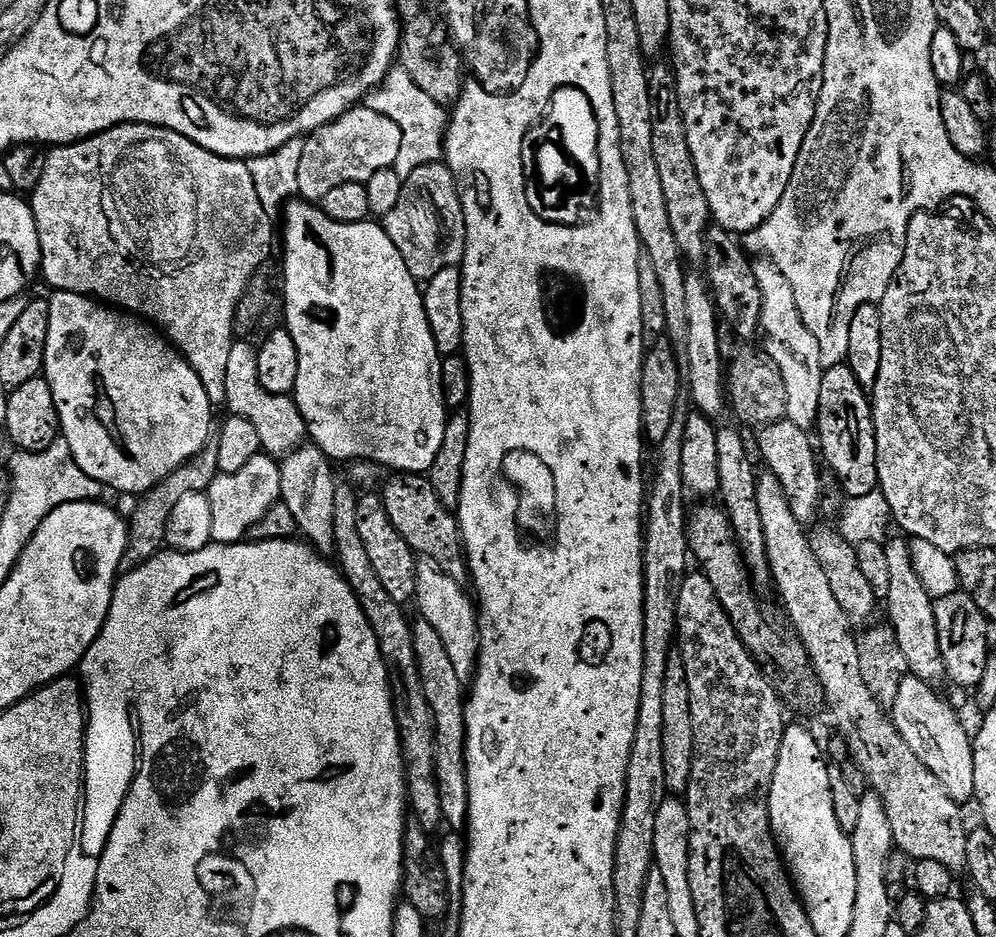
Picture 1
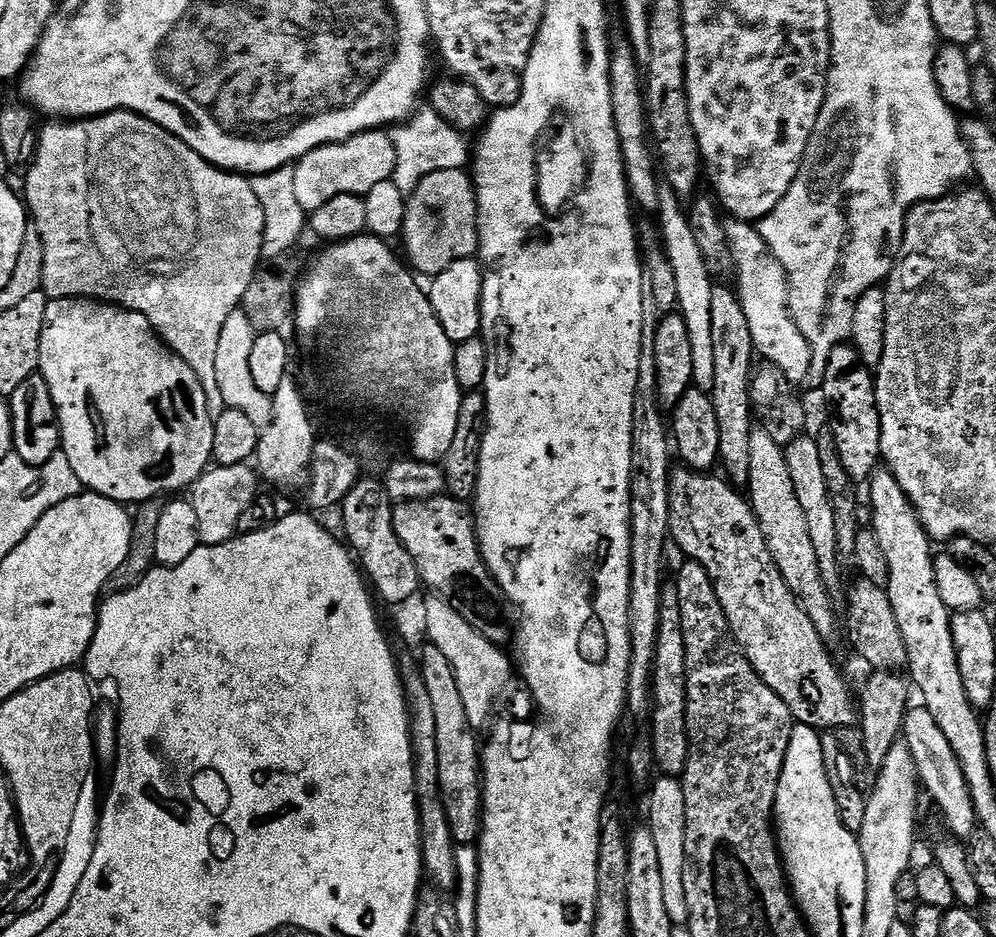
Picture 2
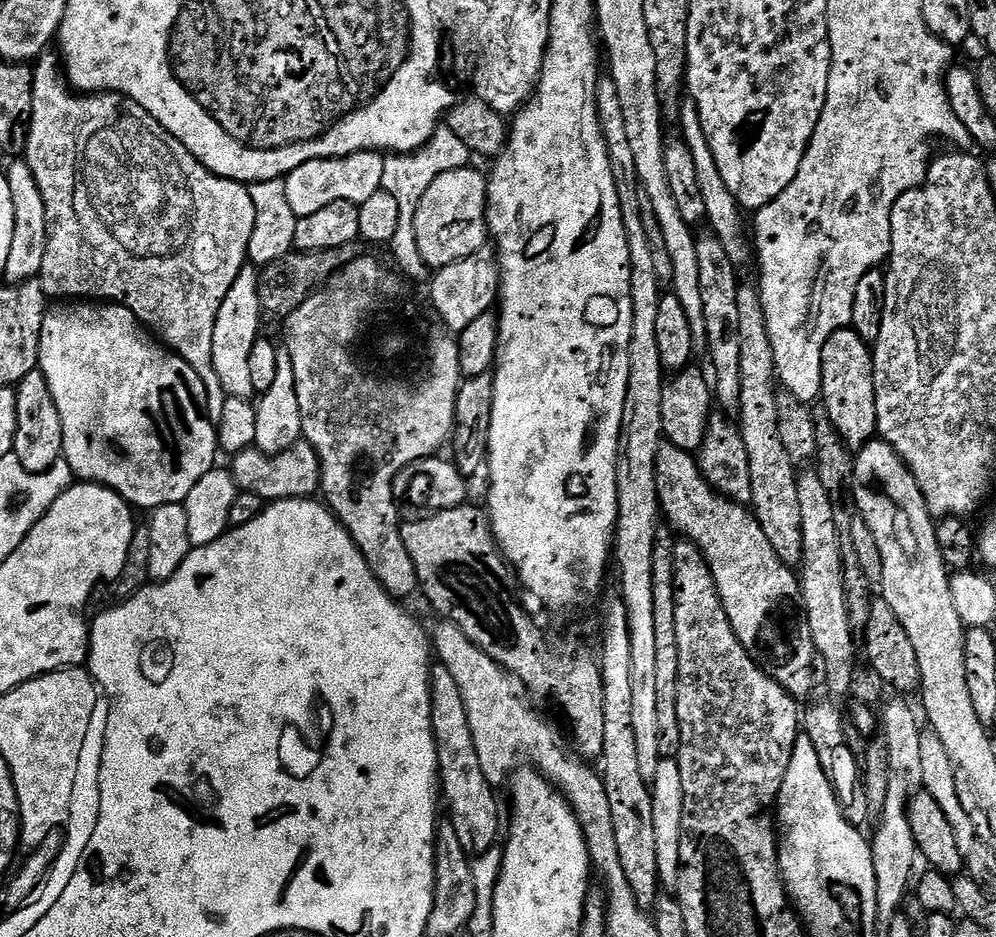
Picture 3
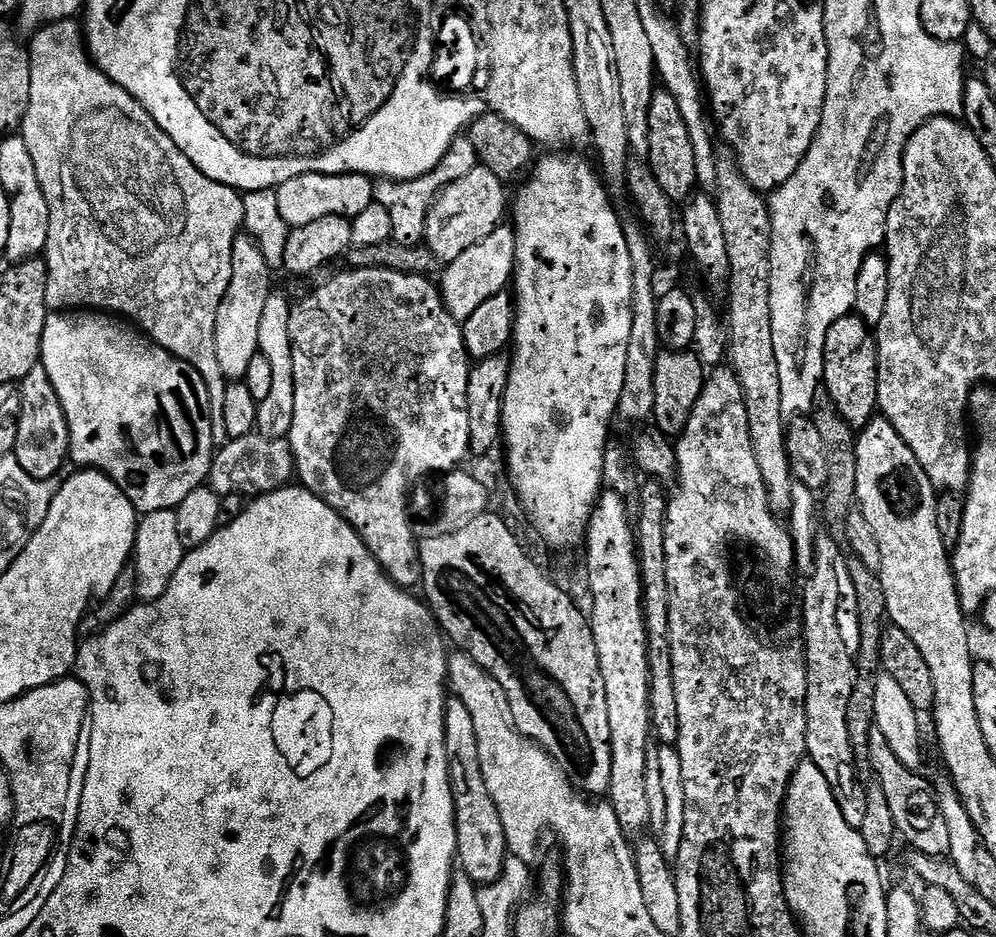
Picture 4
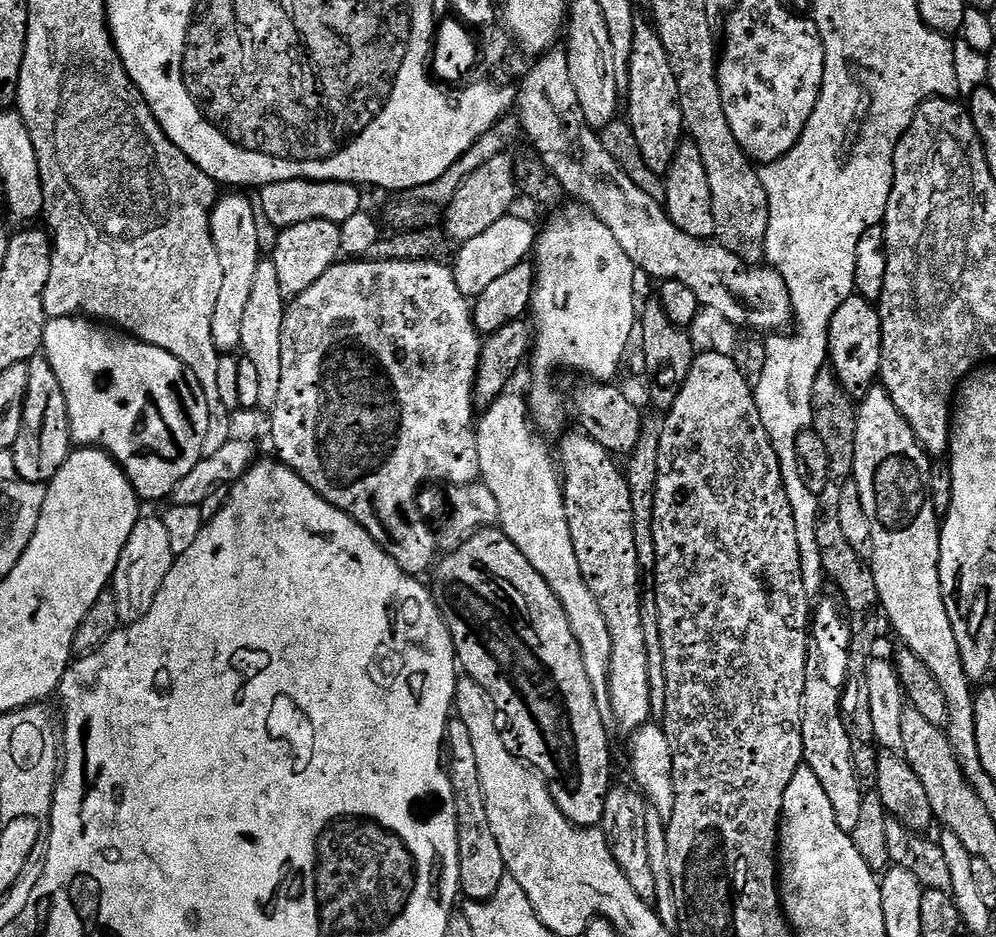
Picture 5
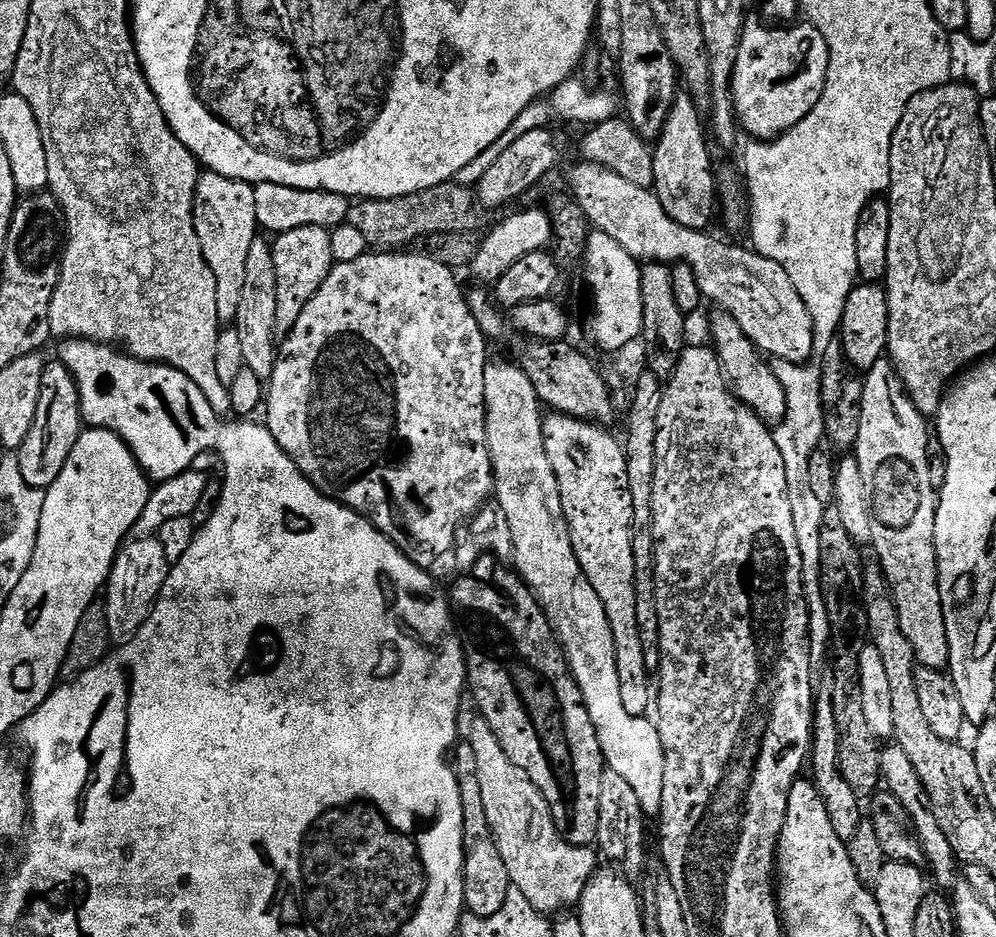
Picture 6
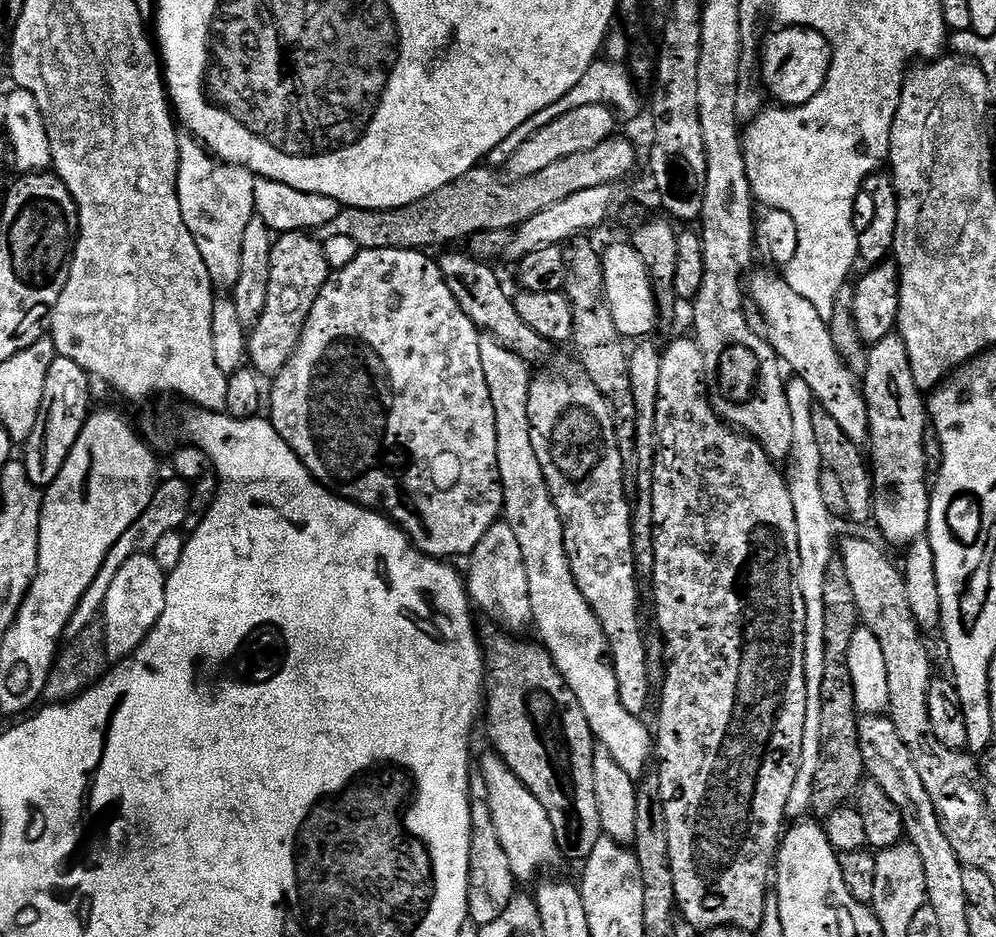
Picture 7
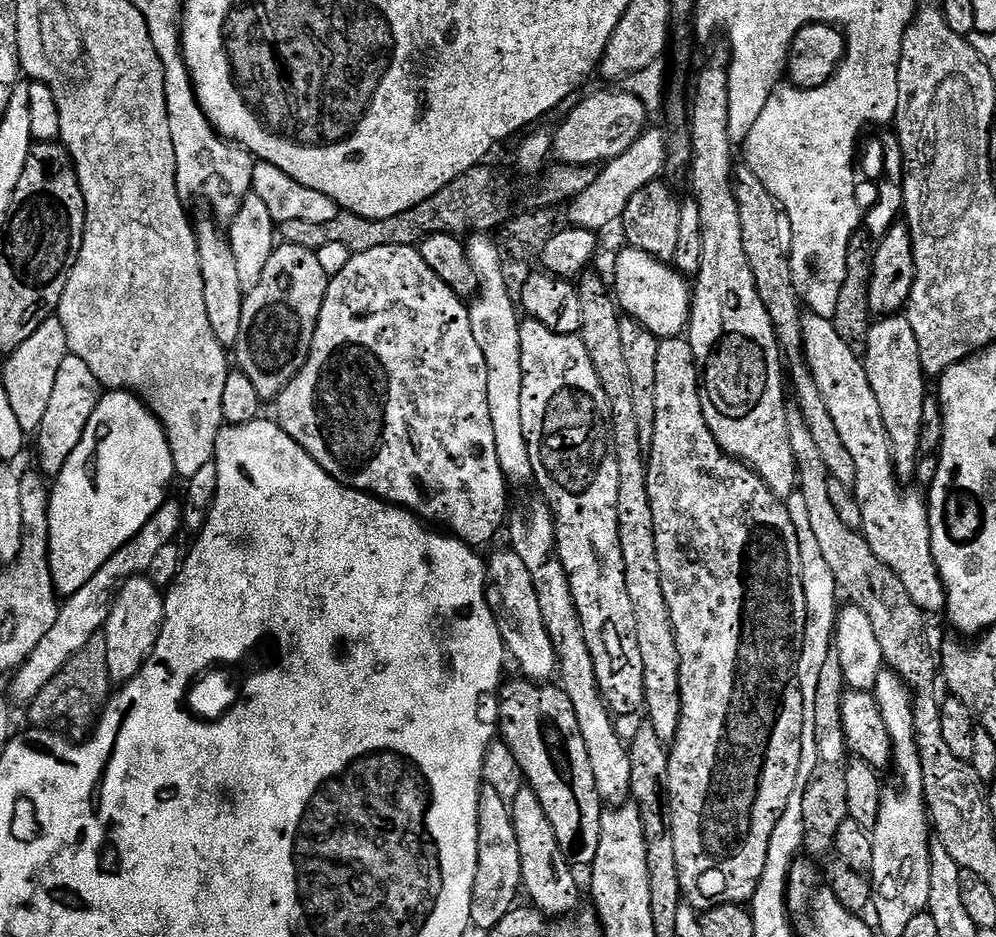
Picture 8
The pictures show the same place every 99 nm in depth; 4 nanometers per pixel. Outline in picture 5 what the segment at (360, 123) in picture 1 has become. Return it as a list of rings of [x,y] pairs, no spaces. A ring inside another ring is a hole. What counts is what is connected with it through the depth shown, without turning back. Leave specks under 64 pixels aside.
[[[287,180],[263,185],[259,189],[259,211],[264,212],[269,222],[279,230],[294,226],[298,222],[325,220],[341,225],[346,218],[354,218],[362,210],[361,189],[355,184],[343,184],[337,180]]]

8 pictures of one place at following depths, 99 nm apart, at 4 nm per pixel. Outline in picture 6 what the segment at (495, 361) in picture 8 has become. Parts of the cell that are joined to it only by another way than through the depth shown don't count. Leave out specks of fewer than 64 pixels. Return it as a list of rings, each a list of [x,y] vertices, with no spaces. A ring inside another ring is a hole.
[[[492,362],[484,369],[484,405],[488,411],[494,500],[502,506],[502,514],[506,514],[510,522],[515,567],[520,579],[532,589],[533,596],[548,615],[553,633],[564,649],[568,671],[580,687],[590,722],[594,722],[605,765],[634,789],[645,817],[656,818],[662,810],[662,738],[648,716],[629,714],[626,706],[622,706],[614,634],[602,598],[598,598],[594,586],[590,586],[574,554],[568,523],[564,521],[558,478],[550,466],[550,458],[546,458],[542,403],[530,378],[515,363],[509,363]]]

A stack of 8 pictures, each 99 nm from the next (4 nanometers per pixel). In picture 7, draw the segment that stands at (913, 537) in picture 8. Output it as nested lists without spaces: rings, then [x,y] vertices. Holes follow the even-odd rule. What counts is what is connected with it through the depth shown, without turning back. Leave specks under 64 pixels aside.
[[[760,272],[753,278],[752,284],[750,280],[746,292],[751,303],[753,300],[757,310],[764,315],[762,332],[768,345],[776,351],[776,355],[787,367],[789,364],[796,371],[793,373],[799,379],[804,380],[806,386],[810,386],[813,401],[819,402],[830,414],[830,418],[834,418],[834,422],[842,426],[842,434],[846,434],[846,438],[850,438],[855,444],[863,445],[869,439],[868,403],[864,400],[864,393],[858,383],[858,378],[850,371],[847,362],[838,354],[838,350],[834,350],[834,338],[830,338],[827,319],[818,310],[814,310],[814,306],[810,306],[810,302],[802,298],[802,294],[794,294],[794,290],[790,290],[783,275],[767,276],[766,273]]]

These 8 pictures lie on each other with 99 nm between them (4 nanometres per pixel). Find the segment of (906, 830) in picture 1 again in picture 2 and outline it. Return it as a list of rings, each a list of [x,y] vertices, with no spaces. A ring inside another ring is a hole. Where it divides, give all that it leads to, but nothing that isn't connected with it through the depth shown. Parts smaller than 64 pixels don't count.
[[[759,426],[753,427],[750,434],[750,478],[746,485],[746,496],[752,512],[760,519],[766,546],[782,578],[790,586],[802,610],[806,610],[810,622],[814,622],[818,634],[831,637],[831,632],[836,628],[836,612],[832,609],[834,600],[818,575],[818,554],[814,554],[814,542],[810,542],[810,530],[806,527],[806,514],[798,502],[798,494],[794,494],[794,478],[790,478],[784,448]]]

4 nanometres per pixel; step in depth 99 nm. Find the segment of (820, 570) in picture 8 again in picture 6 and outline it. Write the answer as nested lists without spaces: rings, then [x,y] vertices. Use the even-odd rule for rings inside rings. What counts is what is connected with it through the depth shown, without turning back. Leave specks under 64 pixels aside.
[[[780,362],[775,365],[775,370],[778,382],[782,382],[784,387],[788,409],[783,421],[775,425],[774,435],[778,450],[782,450],[782,462],[786,462],[786,482],[792,493],[794,518],[801,529],[812,527],[815,529],[822,520],[822,505],[820,499],[814,494],[814,490],[810,490],[808,471],[810,470],[810,458],[818,451],[825,439],[824,407],[820,401],[822,368],[816,362],[803,364]]]

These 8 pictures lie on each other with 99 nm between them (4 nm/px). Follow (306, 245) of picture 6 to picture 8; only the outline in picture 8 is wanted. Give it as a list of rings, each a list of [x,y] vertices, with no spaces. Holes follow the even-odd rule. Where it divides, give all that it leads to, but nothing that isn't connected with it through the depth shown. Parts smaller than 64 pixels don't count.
[[[281,243],[270,254],[270,262],[266,262],[266,271],[258,286],[247,289],[242,306],[242,334],[238,334],[234,349],[234,364],[254,382],[254,390],[258,390],[261,401],[275,401],[302,366],[306,366],[329,279],[313,249]]]

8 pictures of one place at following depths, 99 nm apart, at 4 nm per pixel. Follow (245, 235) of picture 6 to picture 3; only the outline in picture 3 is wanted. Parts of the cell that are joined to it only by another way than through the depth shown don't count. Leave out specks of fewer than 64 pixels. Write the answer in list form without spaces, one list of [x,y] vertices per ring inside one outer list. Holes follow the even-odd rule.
[[[255,267],[243,268],[238,278],[234,278],[234,286],[230,286],[230,294],[226,294],[214,322],[214,371],[218,373],[218,382],[222,382],[225,397],[252,400],[257,395],[250,379],[250,350],[254,350],[254,342],[261,335],[259,281],[260,274]]]

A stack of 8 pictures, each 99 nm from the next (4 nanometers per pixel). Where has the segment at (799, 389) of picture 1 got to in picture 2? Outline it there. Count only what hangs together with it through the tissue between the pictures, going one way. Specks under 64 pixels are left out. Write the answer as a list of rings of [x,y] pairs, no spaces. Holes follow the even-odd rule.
[[[725,219],[726,238],[732,255],[734,269],[734,287],[742,302],[742,310],[746,310],[746,326],[750,326],[752,347],[757,353],[764,355],[769,364],[778,366],[782,374],[791,384],[803,385],[804,379],[812,376],[812,347],[806,342],[802,330],[794,322],[792,312],[788,308],[788,275],[774,258],[770,246],[762,238],[759,227],[747,220]]]

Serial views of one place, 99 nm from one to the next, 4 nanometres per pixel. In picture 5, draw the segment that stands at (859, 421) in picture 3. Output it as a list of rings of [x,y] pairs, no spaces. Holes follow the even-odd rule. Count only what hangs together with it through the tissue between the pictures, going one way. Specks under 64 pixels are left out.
[[[853,294],[834,310],[828,331],[828,359],[842,390],[853,402],[864,400],[868,391],[877,387],[882,366],[882,322],[873,301]]]

